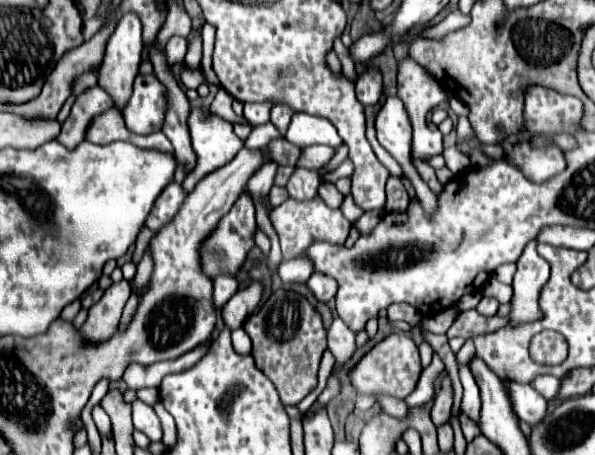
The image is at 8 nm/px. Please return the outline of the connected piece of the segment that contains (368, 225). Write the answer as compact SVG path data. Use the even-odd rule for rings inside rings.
M378 210L364 212L362 218L360 218L358 222L354 222L354 226L358 226L358 230L360 230L362 234L366 234L366 232L370 232L370 230L378 224L378 218L382 218L382 212L378 212Z

